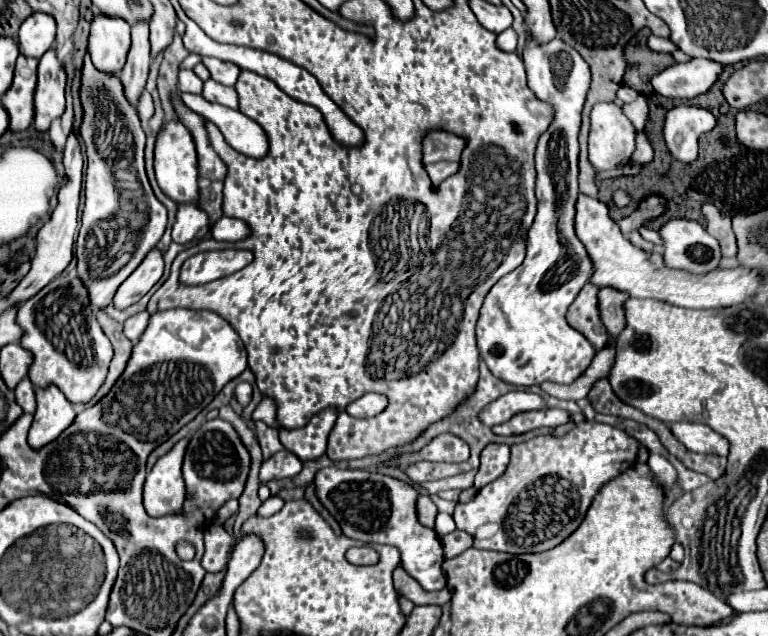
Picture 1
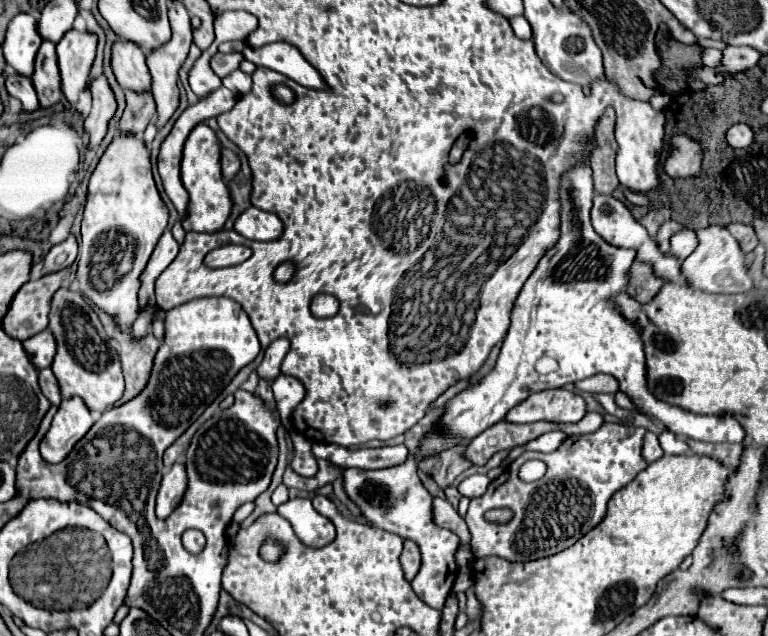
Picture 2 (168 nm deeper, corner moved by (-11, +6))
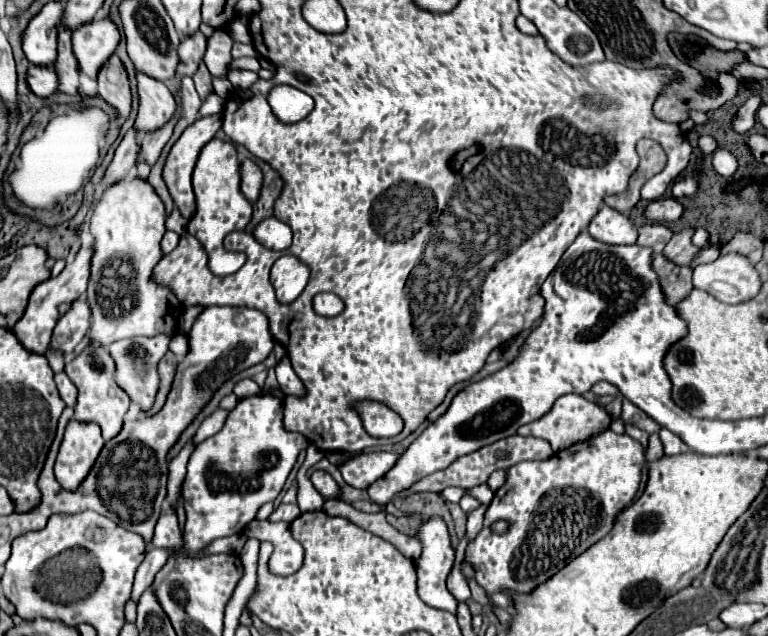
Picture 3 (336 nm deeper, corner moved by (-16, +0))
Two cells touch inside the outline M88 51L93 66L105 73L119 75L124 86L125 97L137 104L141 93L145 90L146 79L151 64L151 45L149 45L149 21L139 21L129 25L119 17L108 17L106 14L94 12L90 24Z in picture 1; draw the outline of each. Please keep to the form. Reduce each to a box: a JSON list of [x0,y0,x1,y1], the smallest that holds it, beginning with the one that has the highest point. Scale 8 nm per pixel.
[[87,12,131,75],[119,21,151,106]]

